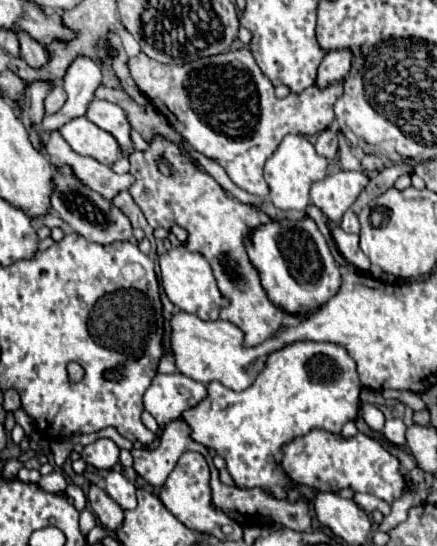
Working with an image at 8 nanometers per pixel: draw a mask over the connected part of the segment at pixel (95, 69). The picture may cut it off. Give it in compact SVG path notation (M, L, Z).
M76 56L72 64L68 66L68 72L62 78L62 86L68 94L68 100L64 108L52 116L44 116L42 130L58 130L72 118L84 116L86 106L94 98L94 90L102 82L102 70L100 64L94 60L88 60L88 56Z

